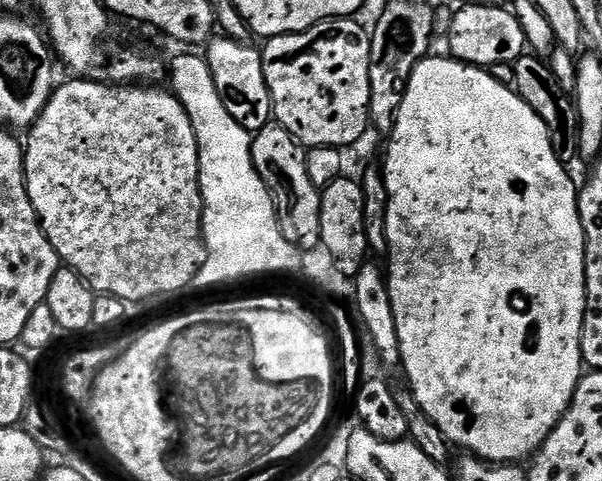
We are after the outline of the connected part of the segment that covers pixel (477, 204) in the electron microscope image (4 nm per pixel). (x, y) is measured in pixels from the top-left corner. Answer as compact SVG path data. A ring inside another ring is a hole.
M427 56L415 65L415 70L410 76L406 91L403 93L403 103L400 104L398 114L395 116L394 130L388 135L390 143L386 146L386 166L384 165L384 177L386 180L386 191L388 192L388 248L390 253L388 261L390 266L386 270L386 283L388 292L392 296L392 316L396 316L396 336L400 336L400 356L402 357L401 367L406 370L405 381L414 393L416 404L440 428L440 432L446 437L451 447L458 446L467 455L475 458L483 458L486 462L501 462L503 464L522 464L531 456L538 453L544 444L546 437L553 432L556 424L566 415L566 410L574 398L574 393L578 387L578 381L582 379L584 373L584 363L580 352L580 336L582 335L582 325L584 324L584 312L586 311L586 233L584 224L580 220L580 208L578 207L579 183L574 183L570 179L567 163L561 162L556 156L554 145L550 139L550 127L540 120L536 111L523 100L518 91L506 86L498 78L493 78L489 69L481 66L469 66L466 62L459 62L457 58L443 56L443 58L433 58Z

